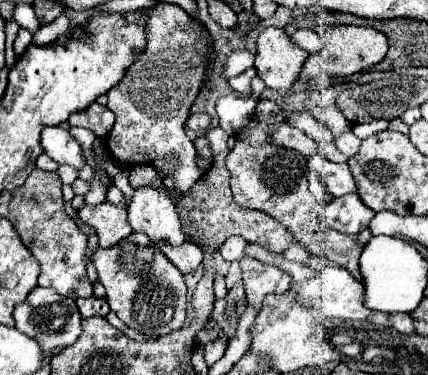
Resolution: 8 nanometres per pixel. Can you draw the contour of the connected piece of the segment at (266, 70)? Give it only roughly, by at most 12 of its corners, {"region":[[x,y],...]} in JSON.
{"region":[[283,27],[257,39],[255,69],[289,95],[307,55]]}

